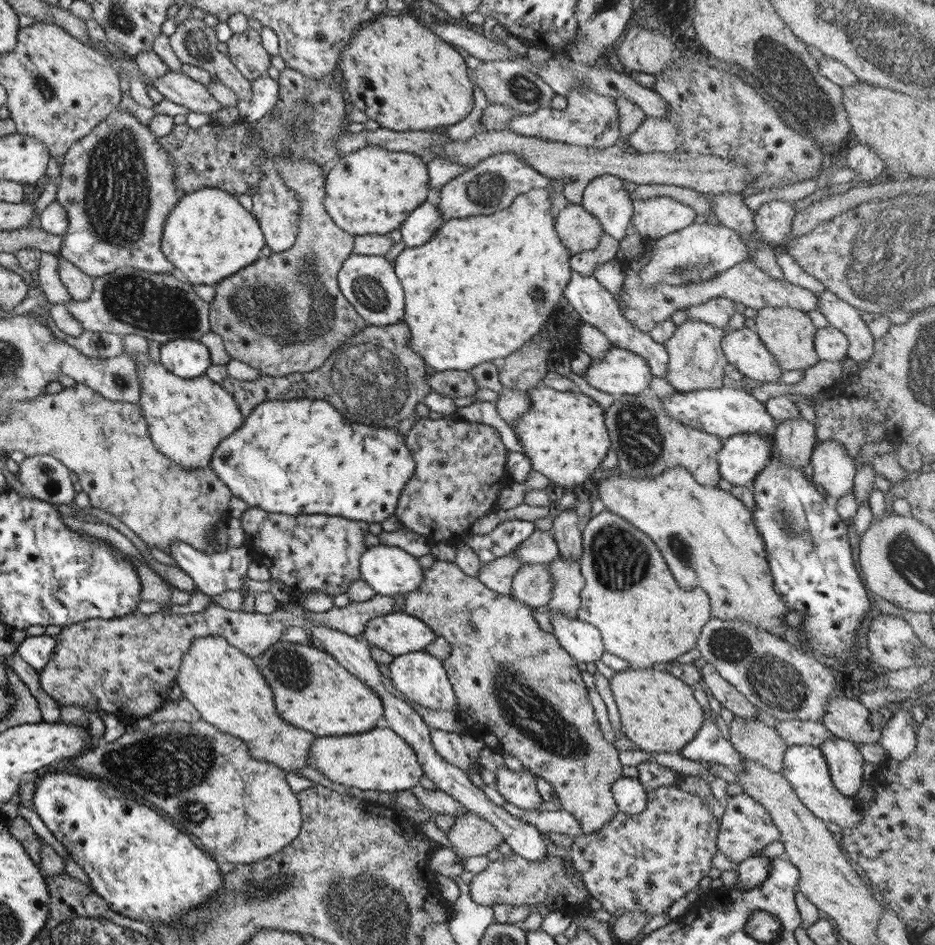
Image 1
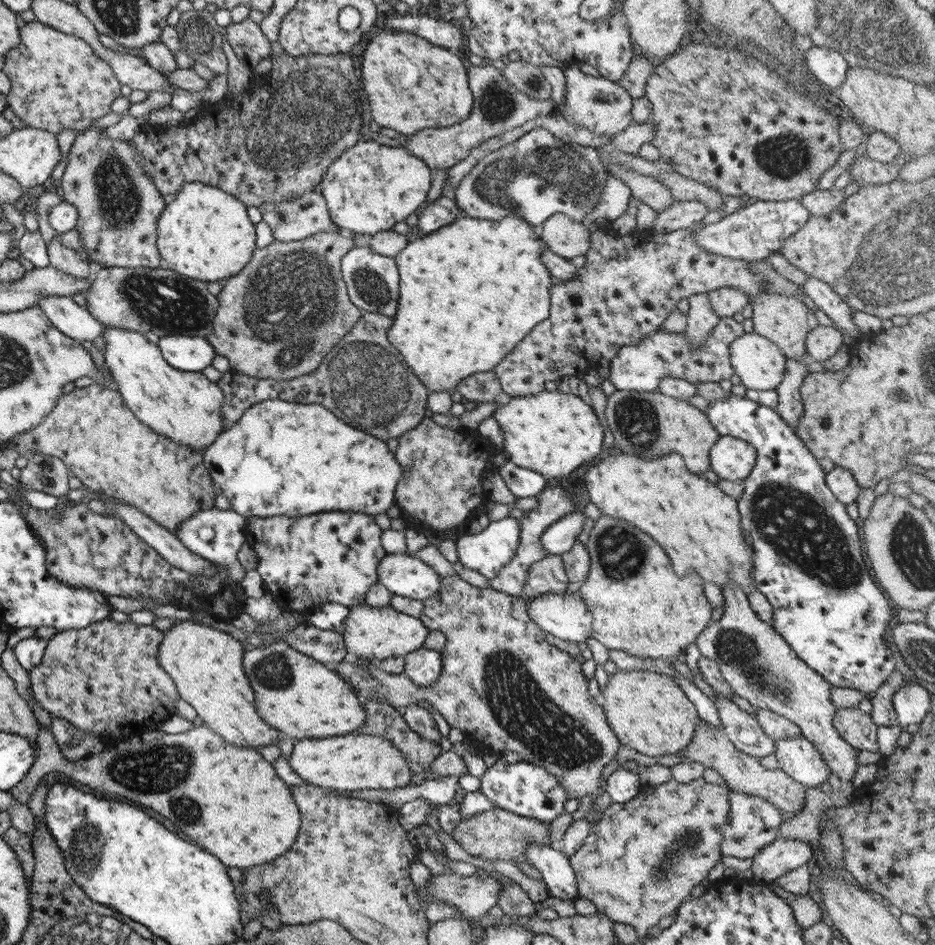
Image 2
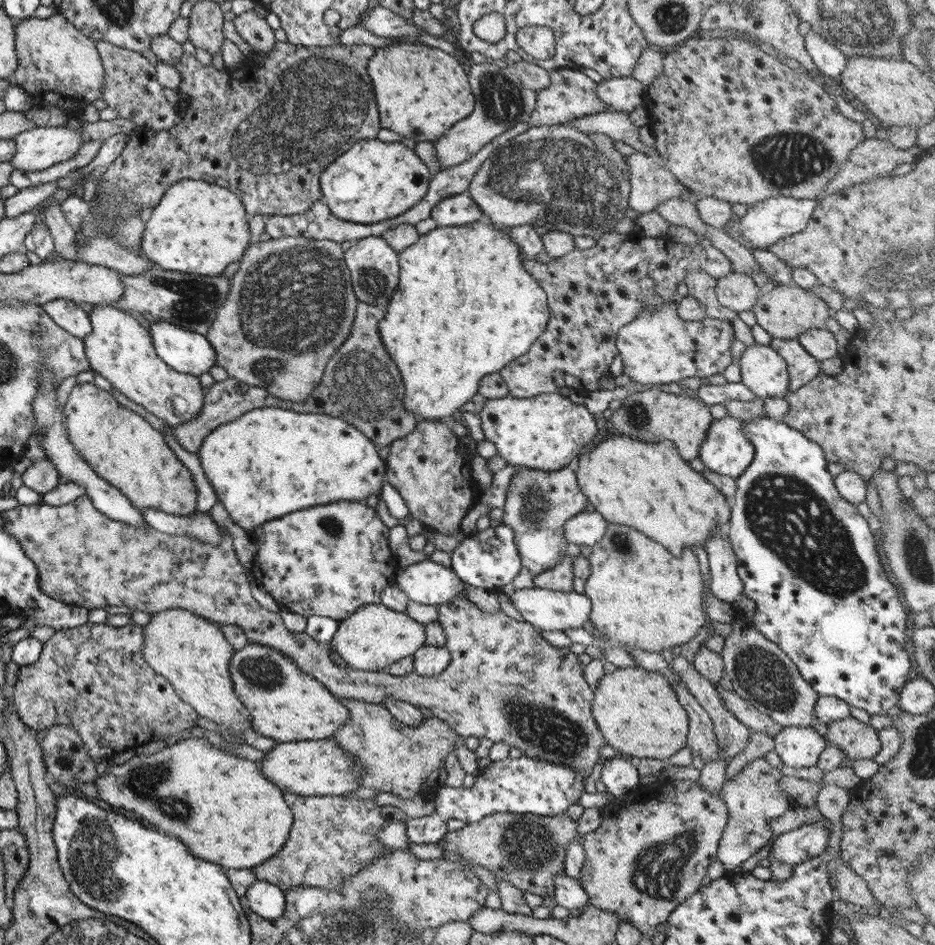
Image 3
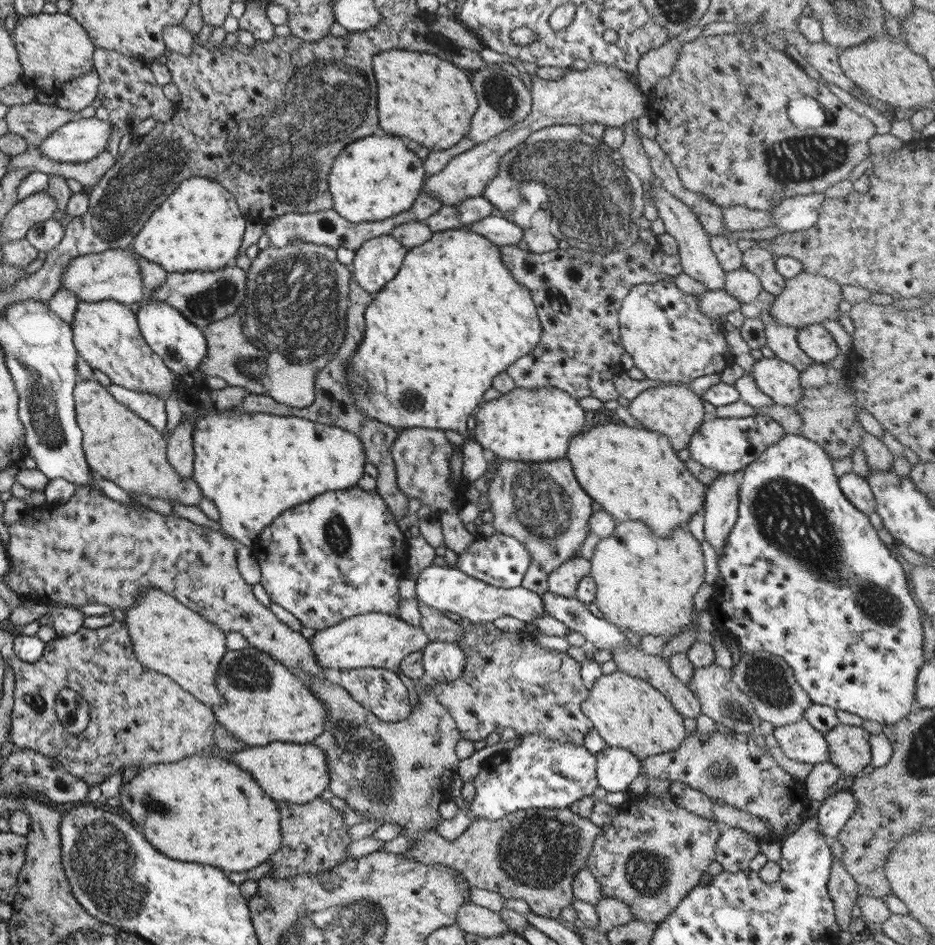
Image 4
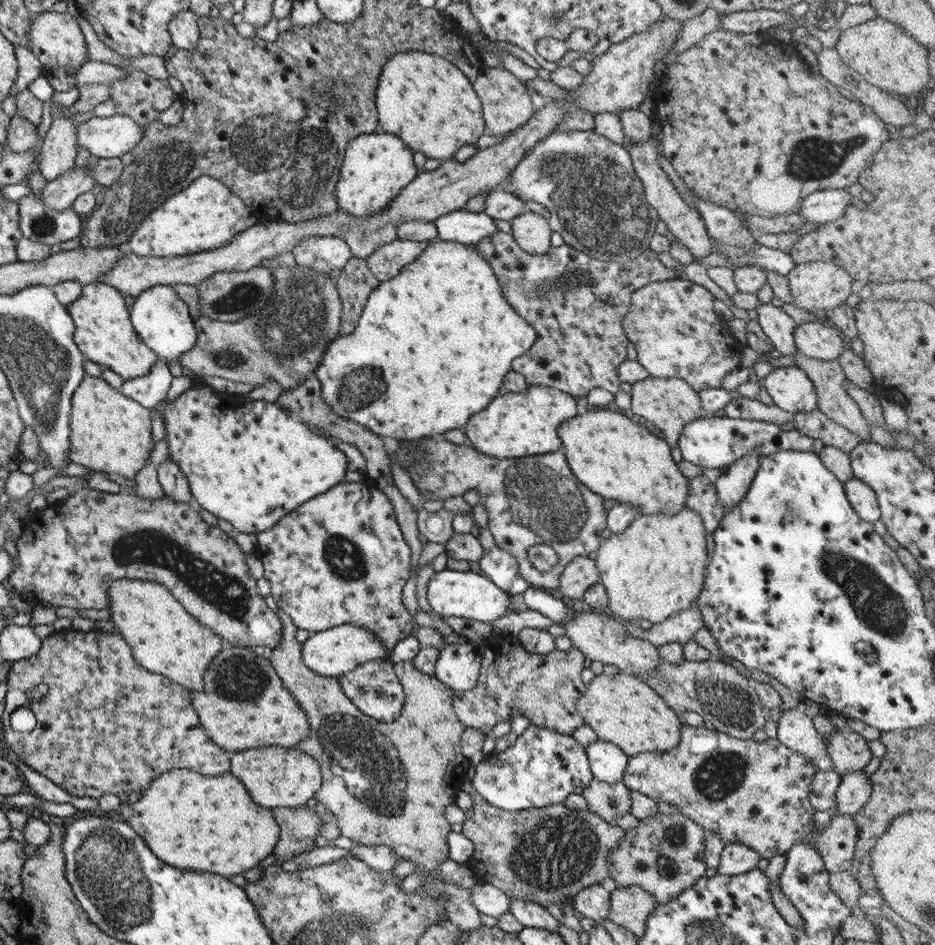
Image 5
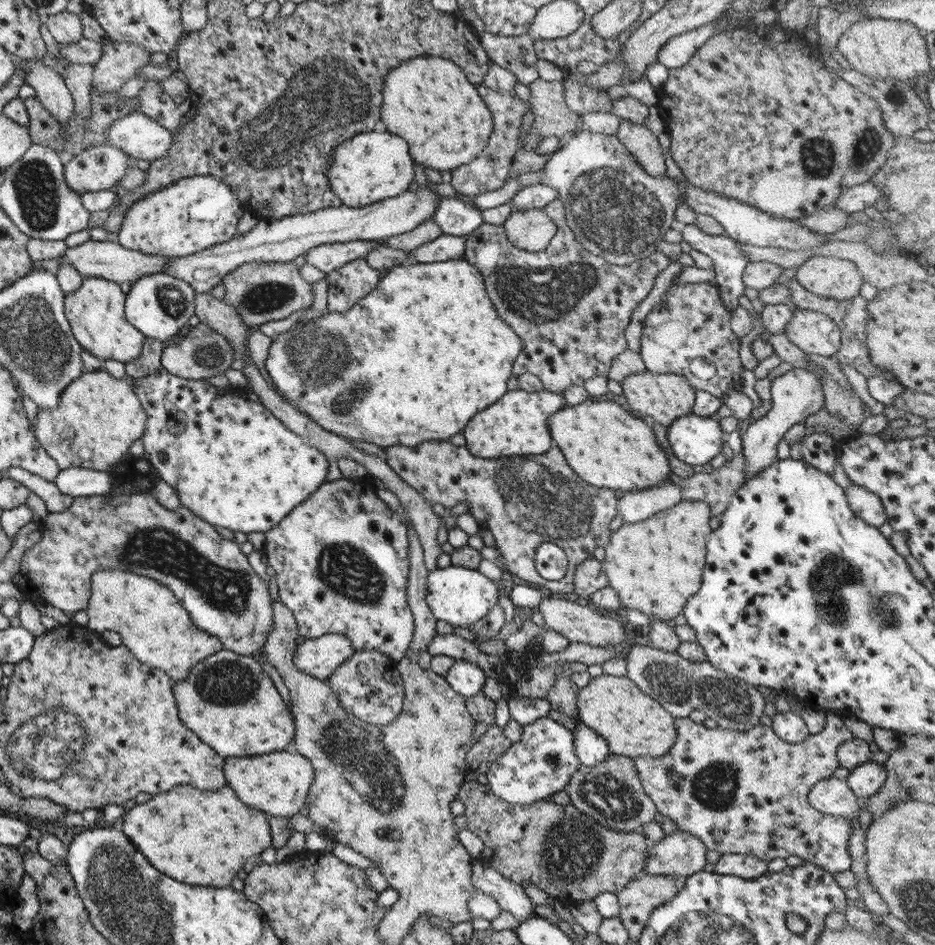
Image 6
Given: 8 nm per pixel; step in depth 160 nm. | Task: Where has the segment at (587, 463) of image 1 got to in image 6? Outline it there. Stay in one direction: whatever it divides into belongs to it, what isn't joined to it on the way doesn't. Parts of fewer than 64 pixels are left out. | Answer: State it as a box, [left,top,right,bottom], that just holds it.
[461,388,565,459]

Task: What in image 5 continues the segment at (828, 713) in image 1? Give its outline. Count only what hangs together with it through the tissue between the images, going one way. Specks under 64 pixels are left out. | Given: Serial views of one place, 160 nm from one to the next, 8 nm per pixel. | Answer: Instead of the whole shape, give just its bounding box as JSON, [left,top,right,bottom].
[826,729,872,775]

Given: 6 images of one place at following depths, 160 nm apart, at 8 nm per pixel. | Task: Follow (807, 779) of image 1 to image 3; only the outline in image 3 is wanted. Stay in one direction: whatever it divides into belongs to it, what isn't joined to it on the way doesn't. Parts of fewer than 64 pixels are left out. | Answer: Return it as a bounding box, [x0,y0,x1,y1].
[773,727,826,769]

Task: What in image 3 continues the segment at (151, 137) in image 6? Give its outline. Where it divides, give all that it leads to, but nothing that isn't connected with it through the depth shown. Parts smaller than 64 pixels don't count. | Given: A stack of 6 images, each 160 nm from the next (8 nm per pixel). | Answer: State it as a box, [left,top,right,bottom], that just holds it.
[8,124,85,172]

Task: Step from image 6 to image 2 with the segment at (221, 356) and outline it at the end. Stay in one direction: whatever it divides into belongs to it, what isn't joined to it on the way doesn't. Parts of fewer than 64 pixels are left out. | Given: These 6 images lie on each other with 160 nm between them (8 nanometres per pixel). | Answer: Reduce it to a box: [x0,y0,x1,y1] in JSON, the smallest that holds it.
[205,229,361,381]

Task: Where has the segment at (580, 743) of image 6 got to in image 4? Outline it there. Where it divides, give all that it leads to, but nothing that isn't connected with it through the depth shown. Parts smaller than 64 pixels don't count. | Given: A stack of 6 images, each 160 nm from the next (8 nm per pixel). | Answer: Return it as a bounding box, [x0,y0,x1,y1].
[594,747,640,792]

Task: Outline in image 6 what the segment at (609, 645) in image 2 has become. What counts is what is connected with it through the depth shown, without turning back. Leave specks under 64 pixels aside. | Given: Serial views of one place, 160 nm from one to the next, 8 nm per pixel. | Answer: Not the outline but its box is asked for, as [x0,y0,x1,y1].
[600,501,712,621]

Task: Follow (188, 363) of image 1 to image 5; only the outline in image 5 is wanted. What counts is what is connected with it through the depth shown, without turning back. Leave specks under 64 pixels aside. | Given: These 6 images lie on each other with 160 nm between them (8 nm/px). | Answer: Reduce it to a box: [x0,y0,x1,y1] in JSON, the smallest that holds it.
[128,285,196,362]

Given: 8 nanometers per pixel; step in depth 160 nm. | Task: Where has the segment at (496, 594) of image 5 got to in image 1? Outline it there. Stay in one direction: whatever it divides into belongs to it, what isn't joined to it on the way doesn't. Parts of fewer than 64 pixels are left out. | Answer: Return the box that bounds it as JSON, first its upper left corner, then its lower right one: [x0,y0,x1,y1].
[359,546,604,662]

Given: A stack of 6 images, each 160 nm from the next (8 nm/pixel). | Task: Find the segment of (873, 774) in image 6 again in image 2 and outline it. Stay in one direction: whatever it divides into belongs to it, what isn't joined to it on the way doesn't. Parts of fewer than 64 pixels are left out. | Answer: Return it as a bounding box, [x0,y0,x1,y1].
[746,837,814,883]

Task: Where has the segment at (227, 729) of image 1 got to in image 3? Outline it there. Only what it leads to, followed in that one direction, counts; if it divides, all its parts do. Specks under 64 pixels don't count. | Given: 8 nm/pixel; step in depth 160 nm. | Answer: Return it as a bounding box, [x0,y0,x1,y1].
[142,608,250,731]

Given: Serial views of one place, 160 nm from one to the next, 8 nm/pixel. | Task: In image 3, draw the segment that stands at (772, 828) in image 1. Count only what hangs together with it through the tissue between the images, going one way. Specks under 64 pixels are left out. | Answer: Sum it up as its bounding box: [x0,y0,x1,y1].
[716,757,792,873]

